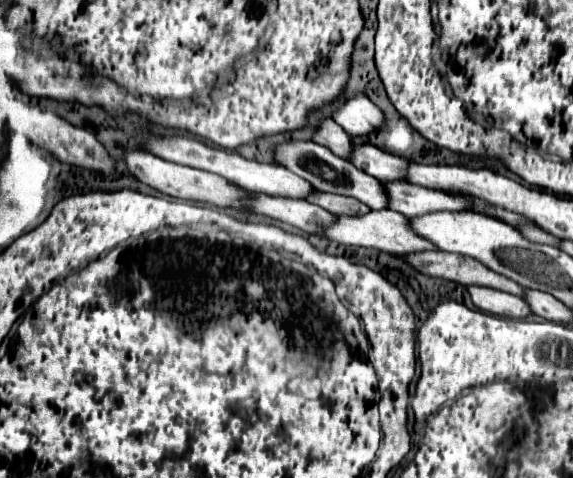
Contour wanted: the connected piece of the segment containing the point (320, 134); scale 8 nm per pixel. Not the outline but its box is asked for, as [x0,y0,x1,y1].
[312,119,352,159]

